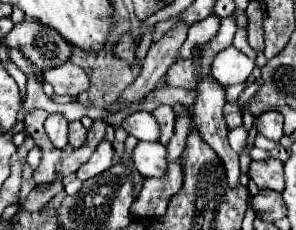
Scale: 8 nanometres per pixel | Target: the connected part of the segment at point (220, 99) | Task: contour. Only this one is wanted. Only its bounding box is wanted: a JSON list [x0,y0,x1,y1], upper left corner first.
[193,78,239,188]

